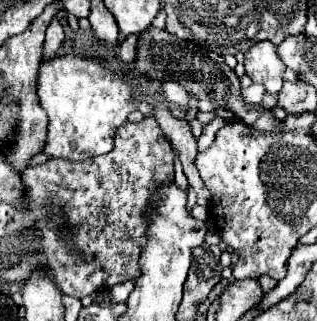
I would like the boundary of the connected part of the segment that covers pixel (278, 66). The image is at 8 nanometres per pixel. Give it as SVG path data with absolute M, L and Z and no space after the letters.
M257 42L245 54L245 70L247 76L255 84L263 84L269 94L279 94L283 76L287 74L287 66L277 56L277 46L269 42Z

